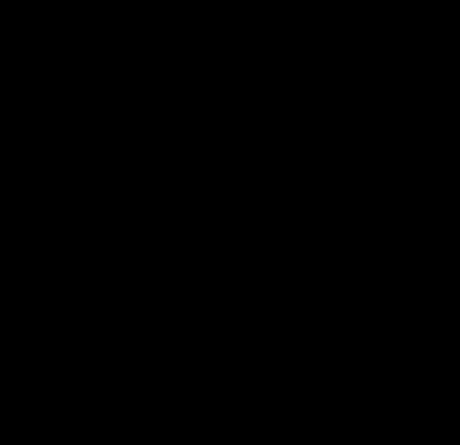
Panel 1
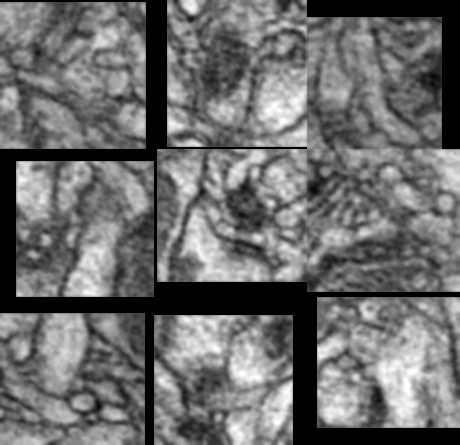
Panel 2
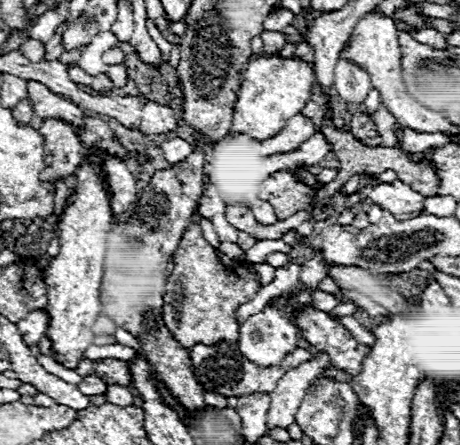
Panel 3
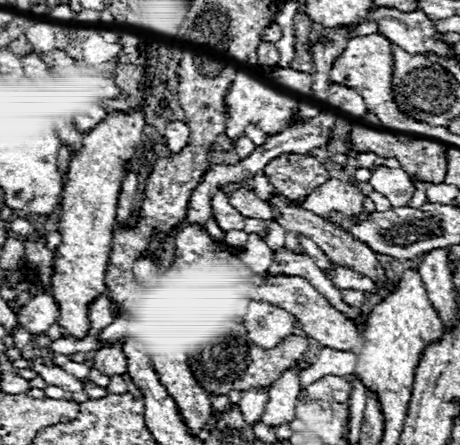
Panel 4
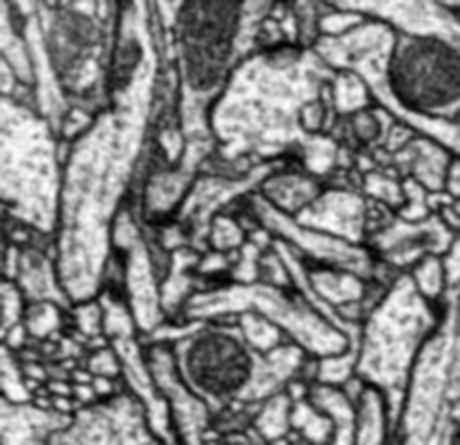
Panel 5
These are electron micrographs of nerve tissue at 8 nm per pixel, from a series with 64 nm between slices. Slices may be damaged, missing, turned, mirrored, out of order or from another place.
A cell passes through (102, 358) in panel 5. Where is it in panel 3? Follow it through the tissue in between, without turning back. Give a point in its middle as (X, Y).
(113, 372)

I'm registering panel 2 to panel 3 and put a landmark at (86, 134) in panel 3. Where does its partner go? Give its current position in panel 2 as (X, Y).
(79, 136)

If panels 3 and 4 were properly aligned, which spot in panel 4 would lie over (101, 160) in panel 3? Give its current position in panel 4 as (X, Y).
(104, 150)

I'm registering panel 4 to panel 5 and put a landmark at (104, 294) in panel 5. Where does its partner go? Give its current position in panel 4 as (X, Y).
(107, 284)

